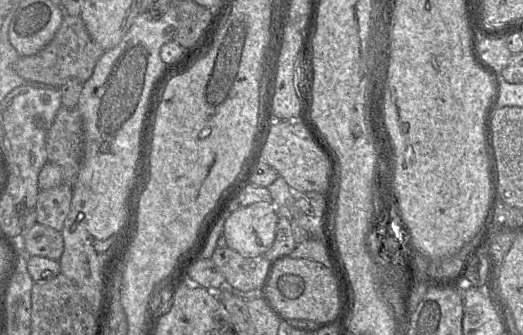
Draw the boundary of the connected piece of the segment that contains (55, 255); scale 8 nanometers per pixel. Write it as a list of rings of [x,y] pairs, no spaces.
[[[36,223],[24,236],[23,249],[29,256],[59,261],[64,251],[62,234],[51,227]]]

